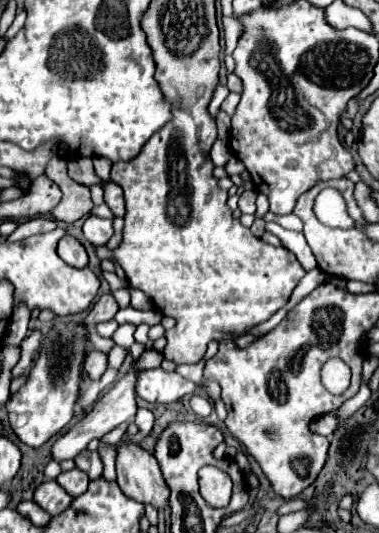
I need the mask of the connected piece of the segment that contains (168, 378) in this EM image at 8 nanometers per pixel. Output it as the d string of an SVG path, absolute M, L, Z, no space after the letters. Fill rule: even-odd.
M161 367L139 371L135 383L135 391L141 399L161 405L169 405L179 401L183 395L191 395L195 387L195 383L181 377L179 373L167 373Z

